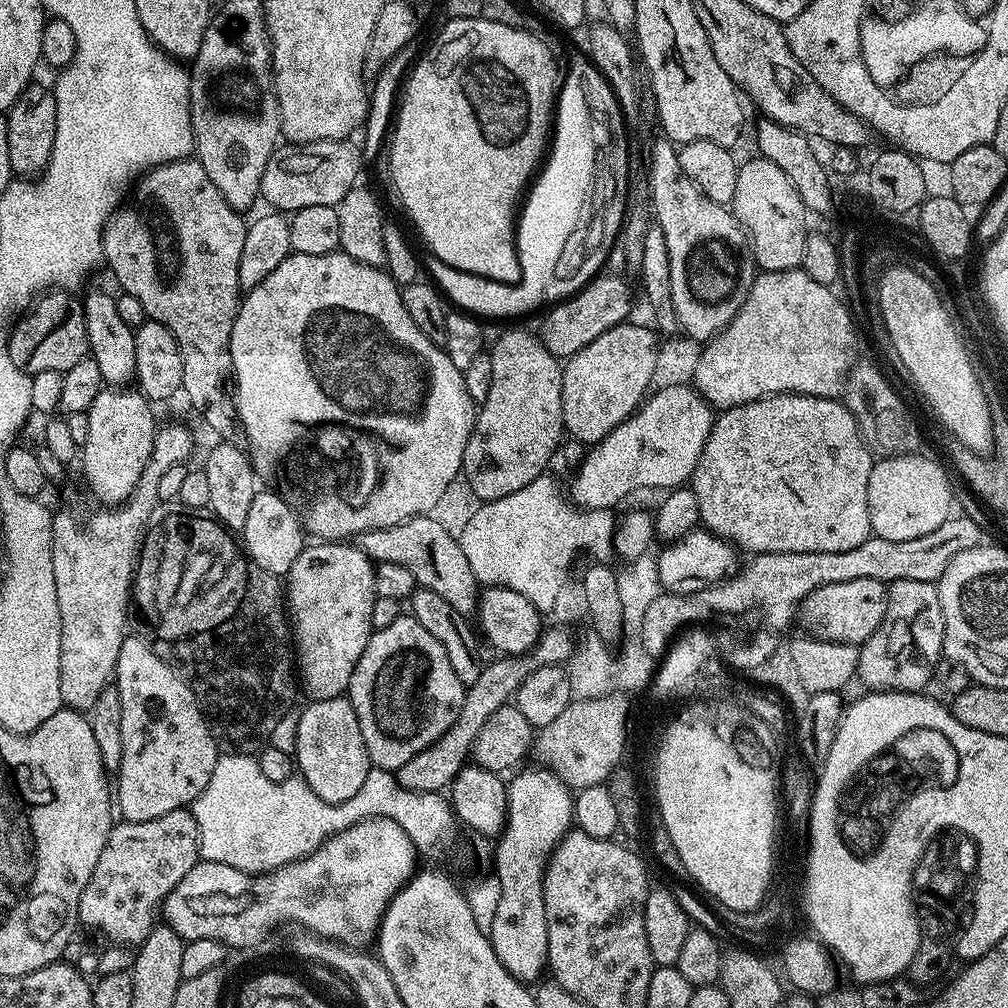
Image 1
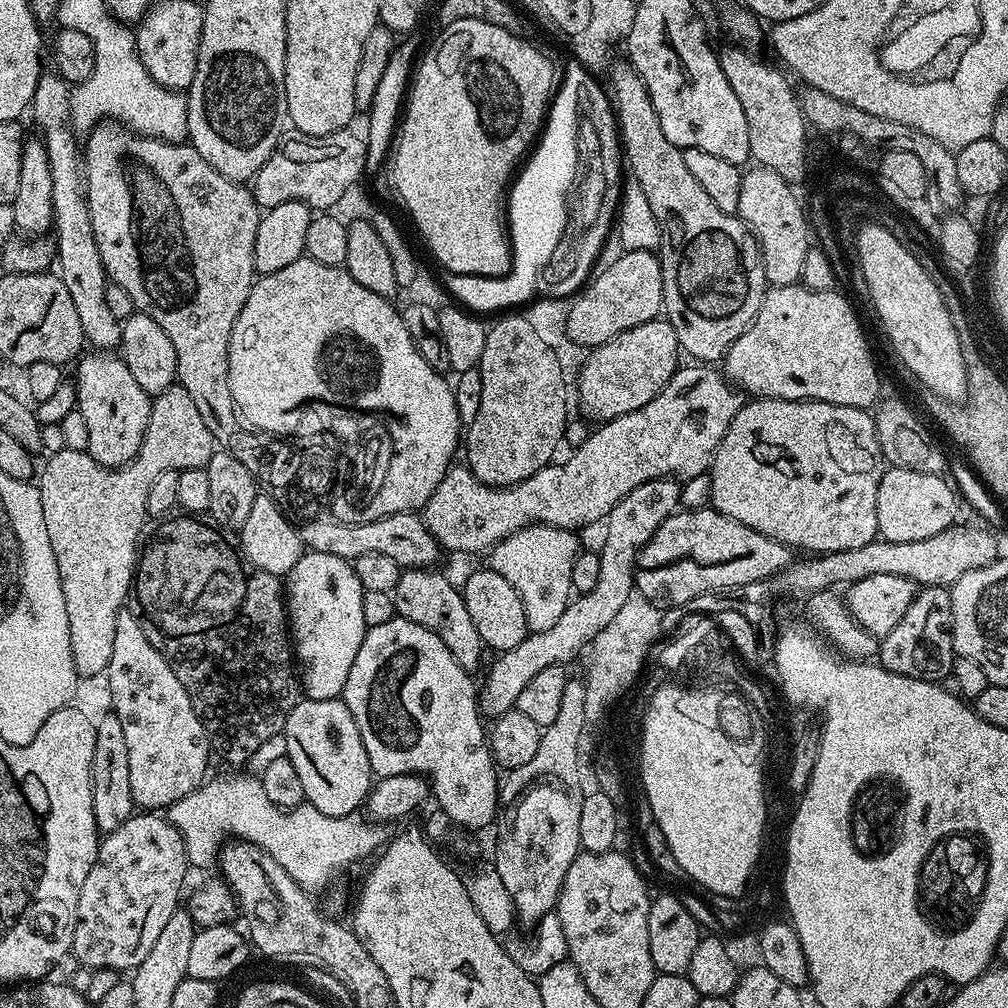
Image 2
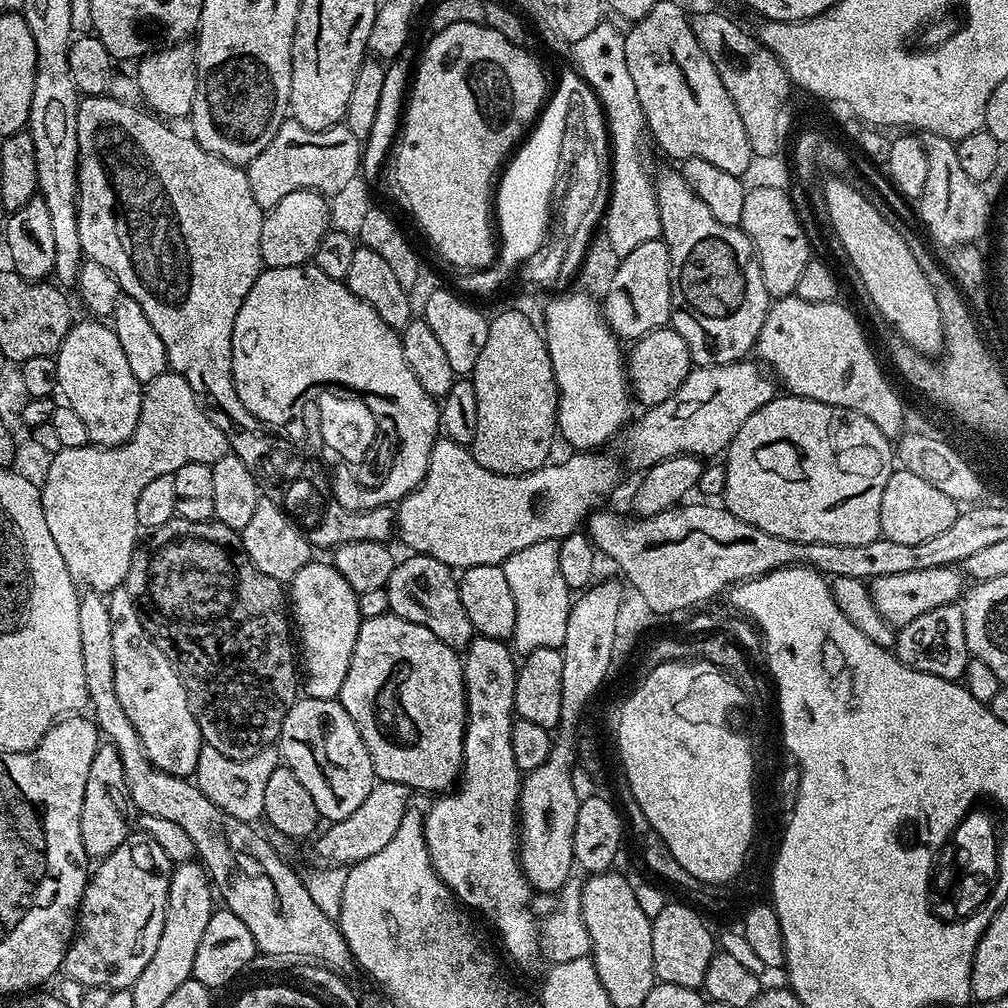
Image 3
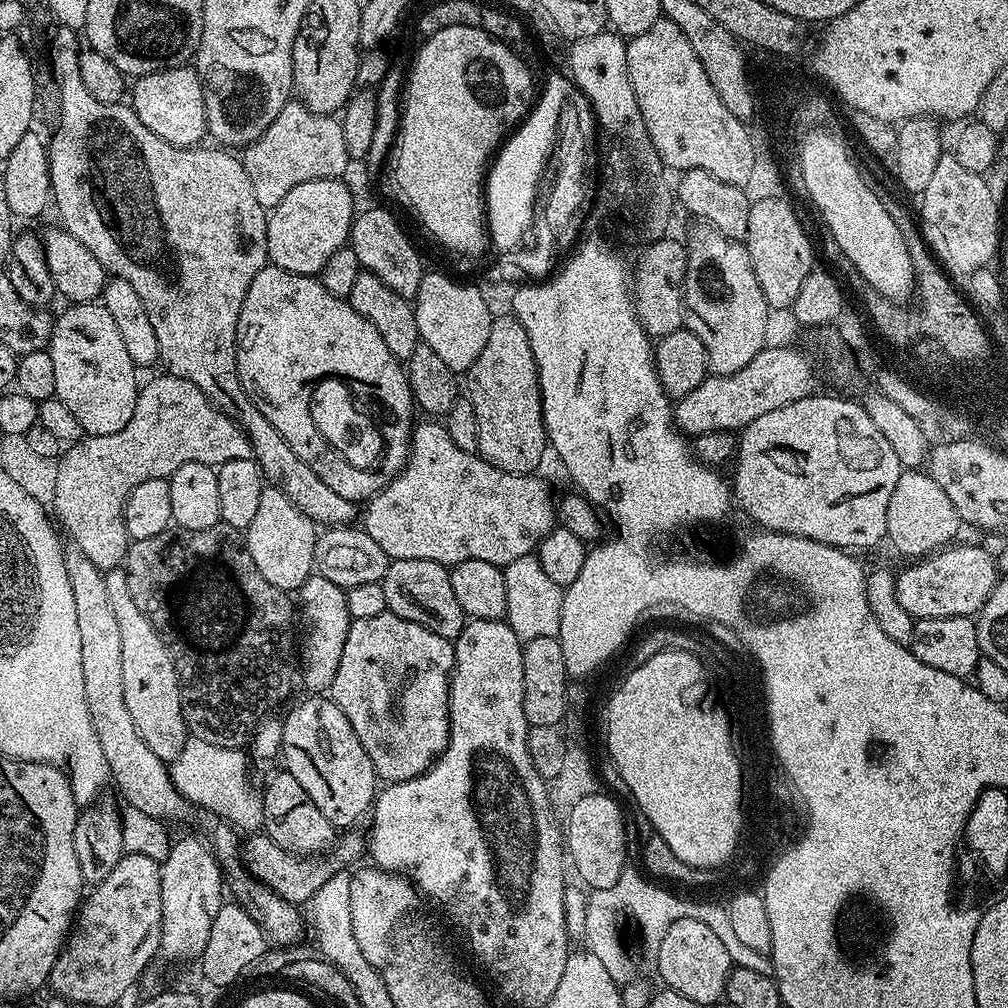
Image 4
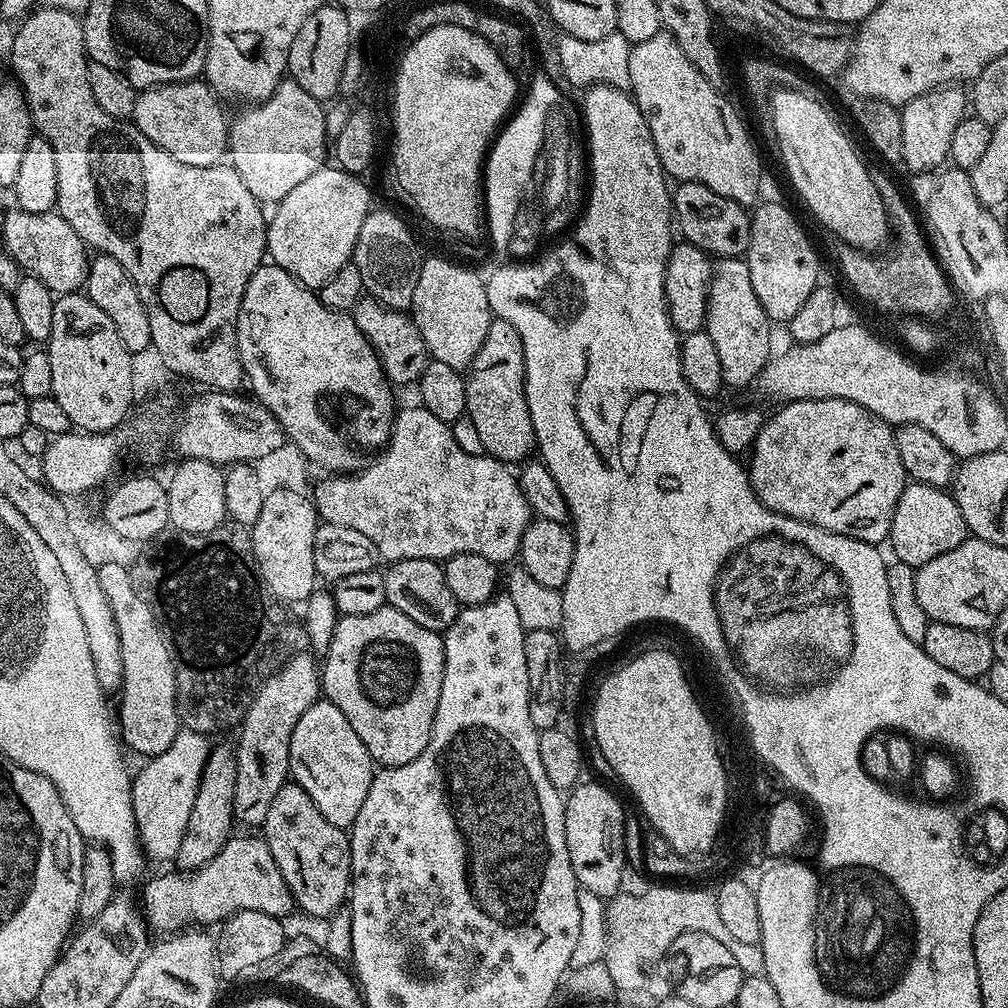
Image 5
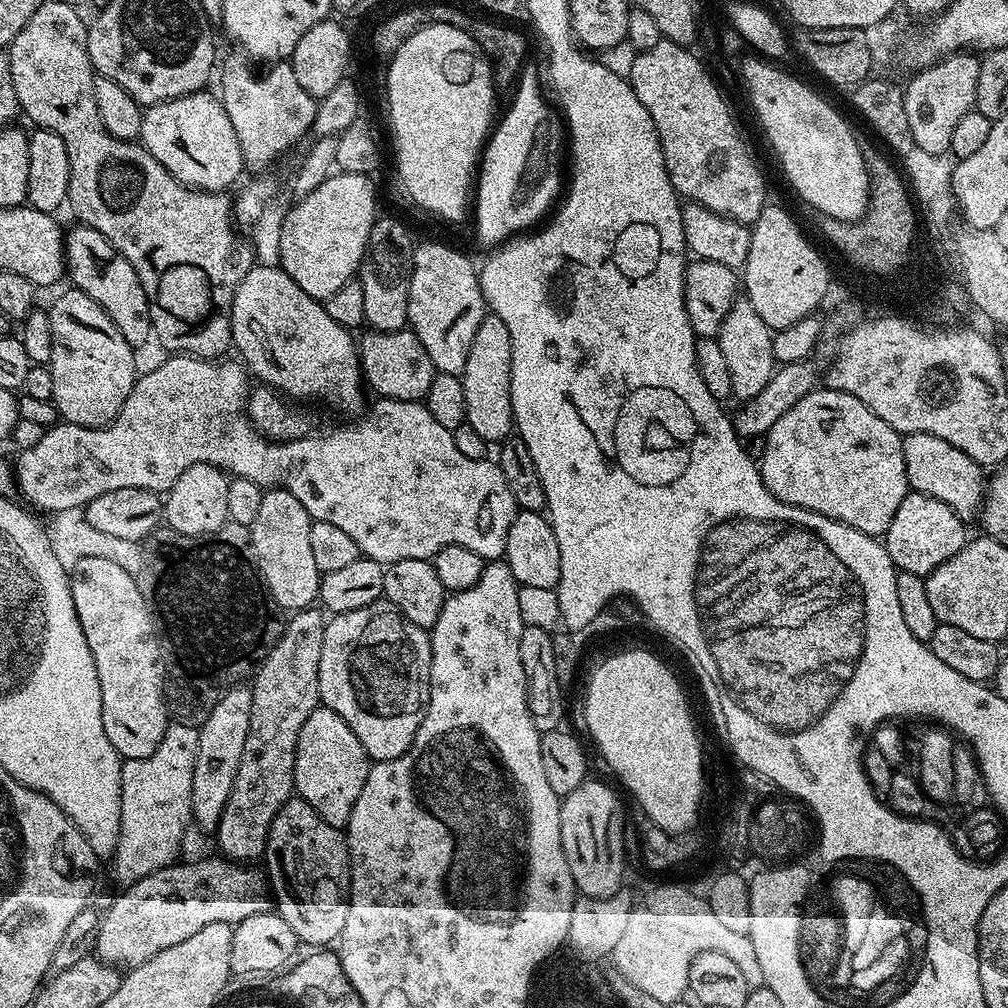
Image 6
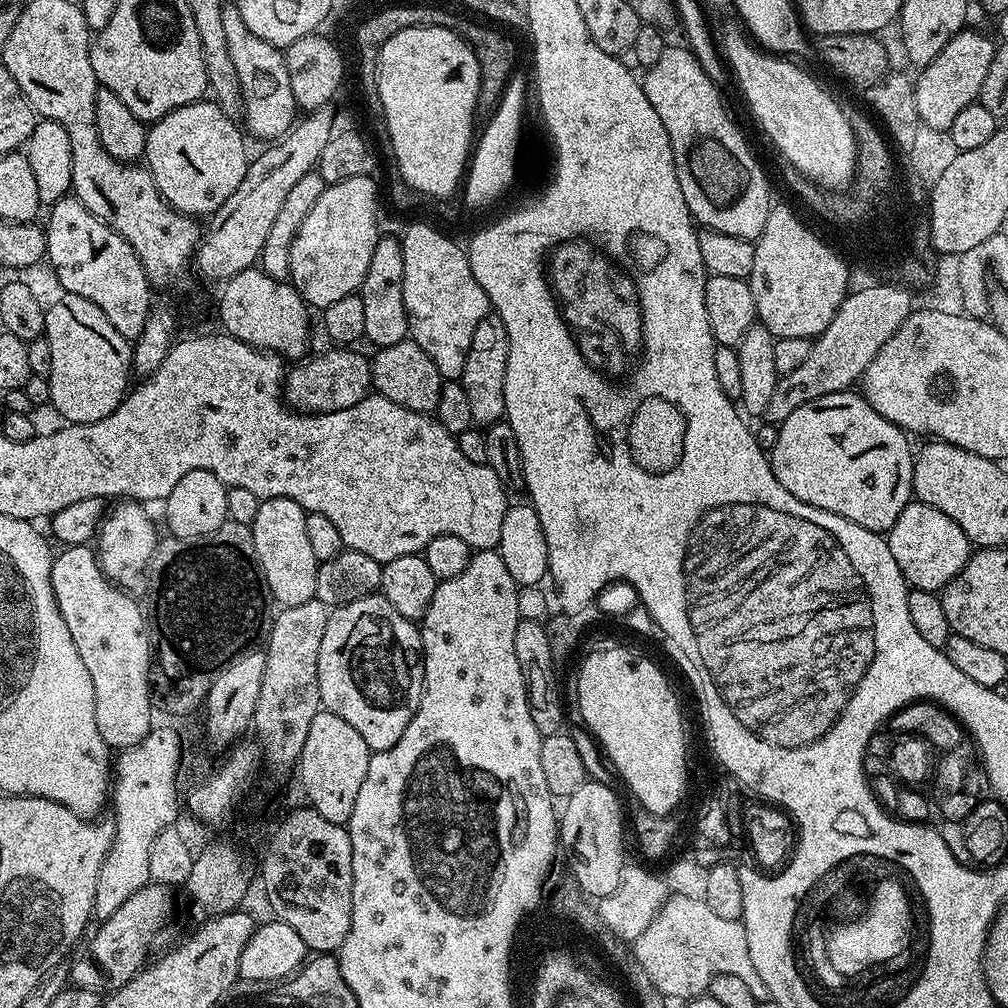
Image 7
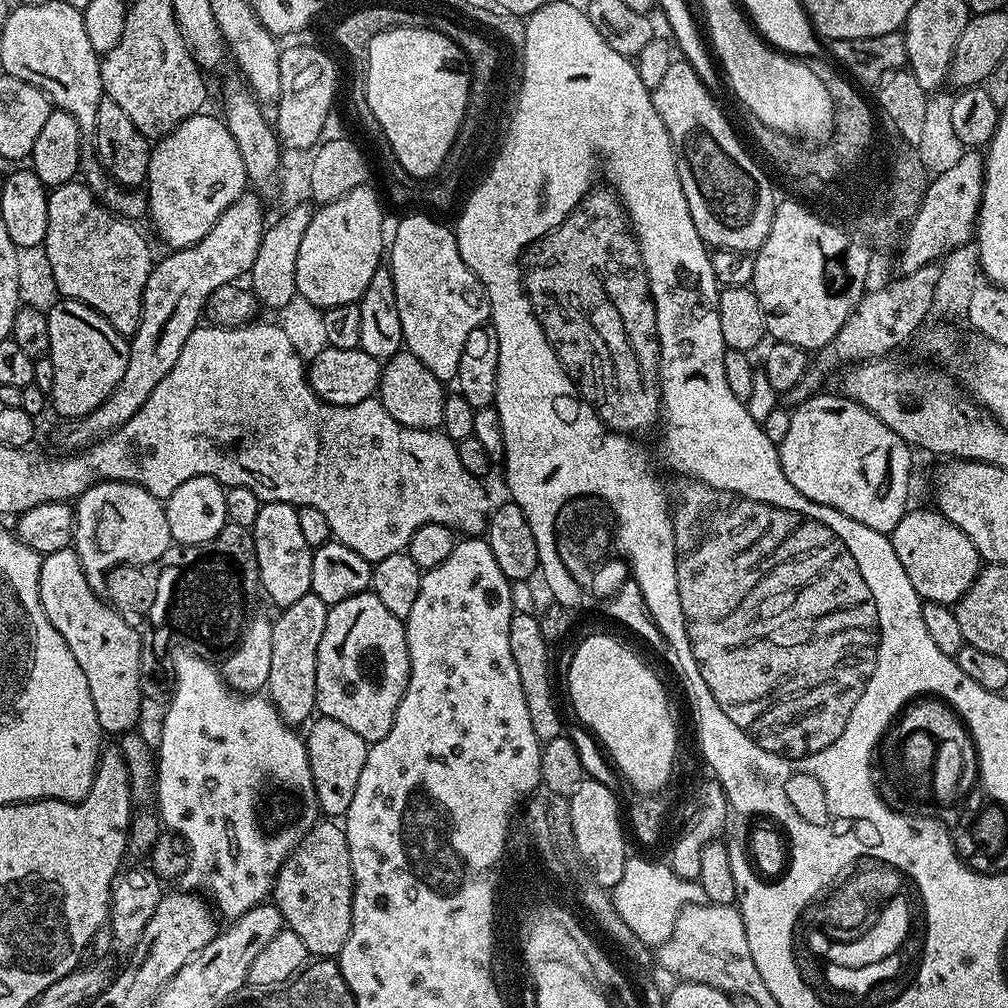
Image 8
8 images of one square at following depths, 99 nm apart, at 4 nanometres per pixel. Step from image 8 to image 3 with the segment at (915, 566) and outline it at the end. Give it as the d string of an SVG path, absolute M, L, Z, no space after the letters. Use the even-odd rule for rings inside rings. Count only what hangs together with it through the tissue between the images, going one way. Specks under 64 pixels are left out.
M903 470L893 471L886 490L882 490L882 510L880 511L880 531L883 539L894 542L926 542L934 534L942 534L950 522L954 522L958 511L957 501L950 499L942 490L930 486L918 474Z

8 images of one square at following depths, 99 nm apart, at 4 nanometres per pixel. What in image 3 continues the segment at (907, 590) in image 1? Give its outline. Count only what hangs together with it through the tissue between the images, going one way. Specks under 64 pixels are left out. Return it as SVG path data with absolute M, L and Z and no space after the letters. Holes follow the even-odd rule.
M954 603L926 610L922 618L914 618L914 622L897 631L894 651L902 663L914 670L922 670L938 678L959 681L970 659L963 607L959 603Z

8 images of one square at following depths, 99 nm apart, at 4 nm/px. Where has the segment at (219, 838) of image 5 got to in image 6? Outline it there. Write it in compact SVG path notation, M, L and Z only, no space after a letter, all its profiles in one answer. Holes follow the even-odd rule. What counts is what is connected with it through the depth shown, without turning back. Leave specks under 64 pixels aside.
M251 687L226 688L220 693L220 701L216 703L214 710L210 710L210 718L206 718L206 722L199 727L197 758L194 759L191 819L195 827L205 833L215 833L222 818L222 810L226 810L230 790L234 790L234 778L238 778L242 750L246 750L246 738L250 734L251 709Z

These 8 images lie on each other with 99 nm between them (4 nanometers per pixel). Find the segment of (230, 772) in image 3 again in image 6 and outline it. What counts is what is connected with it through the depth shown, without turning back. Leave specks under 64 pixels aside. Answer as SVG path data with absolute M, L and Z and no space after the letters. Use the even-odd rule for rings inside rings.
M173 721L169 723L154 754L148 755L146 759L130 759L121 763L122 811L119 815L119 838L114 846L112 858L114 874L122 884L141 880L154 870L167 868L179 857L177 854L180 842L186 836L184 830L188 824L190 826L192 820L194 759L197 758L198 736L199 729Z

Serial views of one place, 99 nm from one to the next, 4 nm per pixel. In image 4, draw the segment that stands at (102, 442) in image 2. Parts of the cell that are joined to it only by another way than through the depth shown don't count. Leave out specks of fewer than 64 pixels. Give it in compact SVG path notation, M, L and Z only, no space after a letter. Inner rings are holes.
M69 303L67 307L60 317L55 317L46 349L54 361L55 396L78 417L85 434L118 434L130 422L130 414L134 414L138 365L126 351L118 325L103 303Z

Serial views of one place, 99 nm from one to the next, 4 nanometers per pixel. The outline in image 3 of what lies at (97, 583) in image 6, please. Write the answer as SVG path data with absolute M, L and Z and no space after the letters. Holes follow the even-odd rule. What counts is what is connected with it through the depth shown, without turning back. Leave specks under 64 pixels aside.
M127 587L115 588L107 601L114 638L114 690L118 690L118 702L122 702L126 718L134 722L134 730L138 730L138 738L142 738L142 746L153 768L175 776L191 777L198 766L202 741L180 675L166 654L158 650L150 634L146 634L136 600L128 593Z

